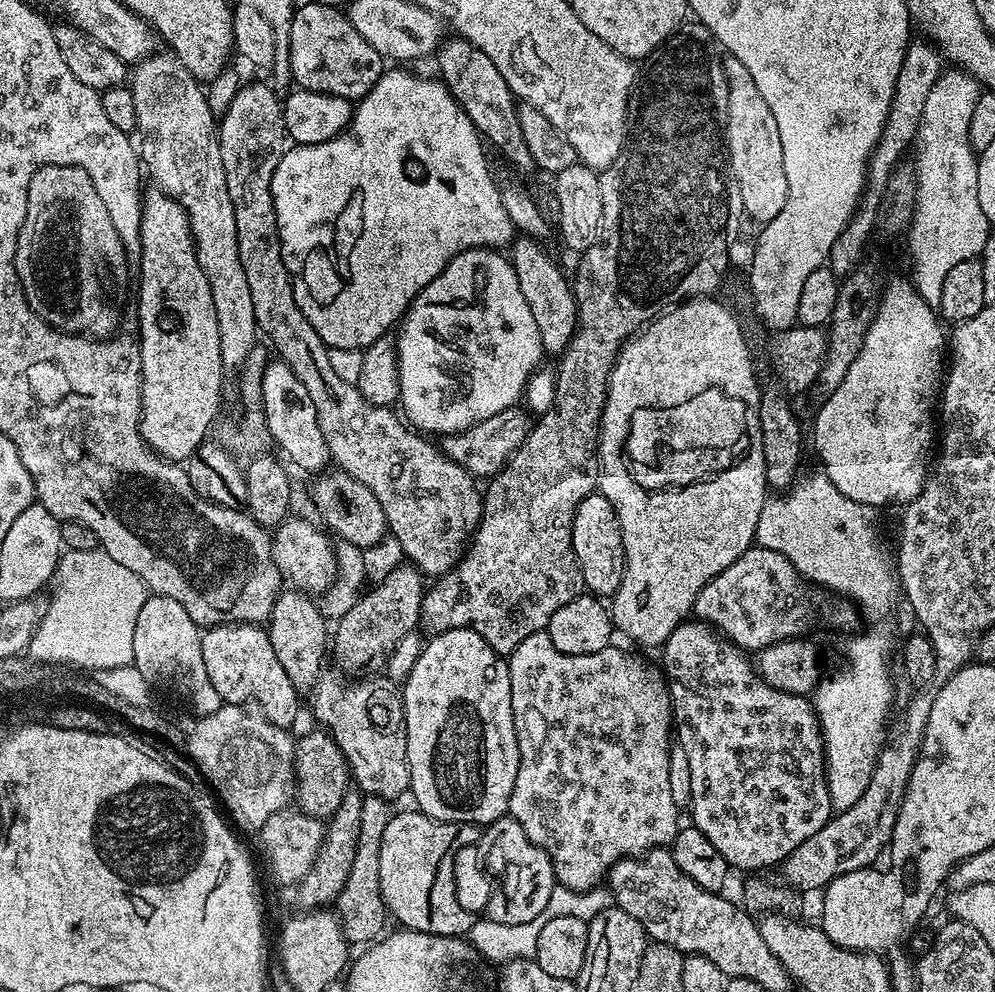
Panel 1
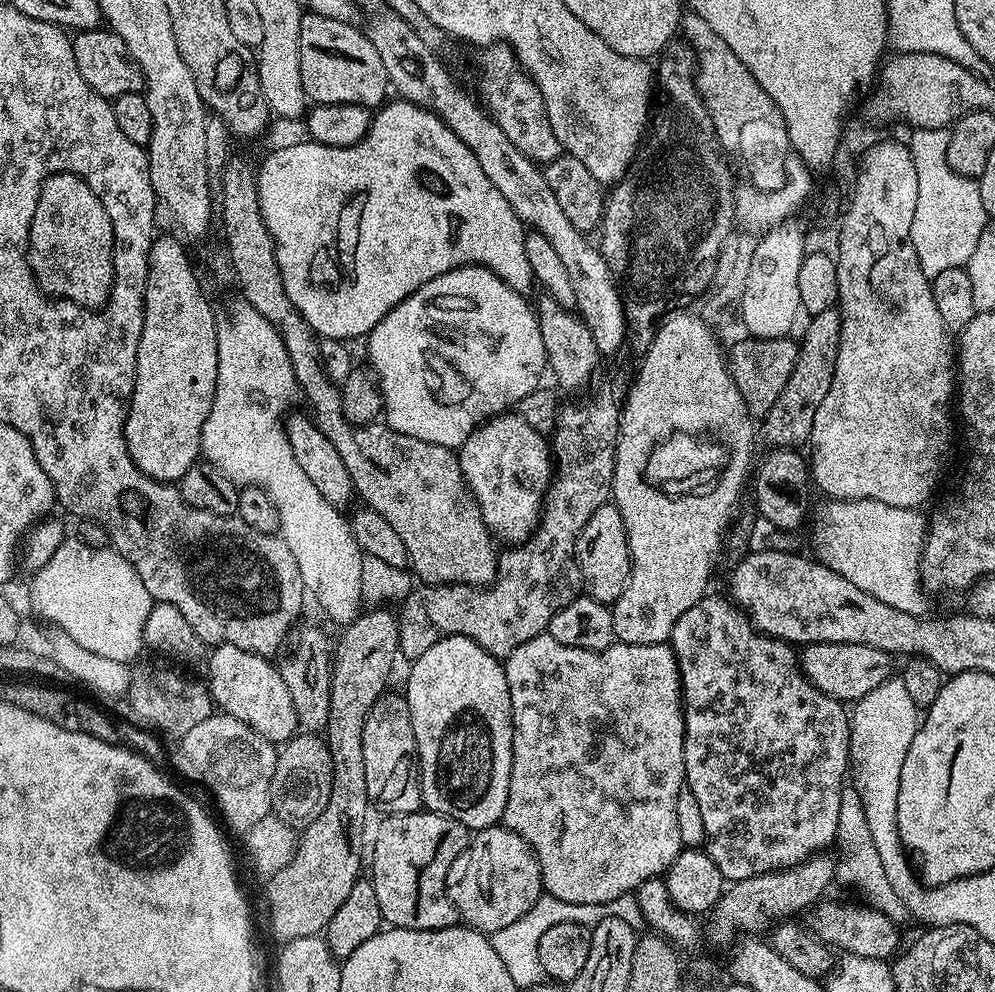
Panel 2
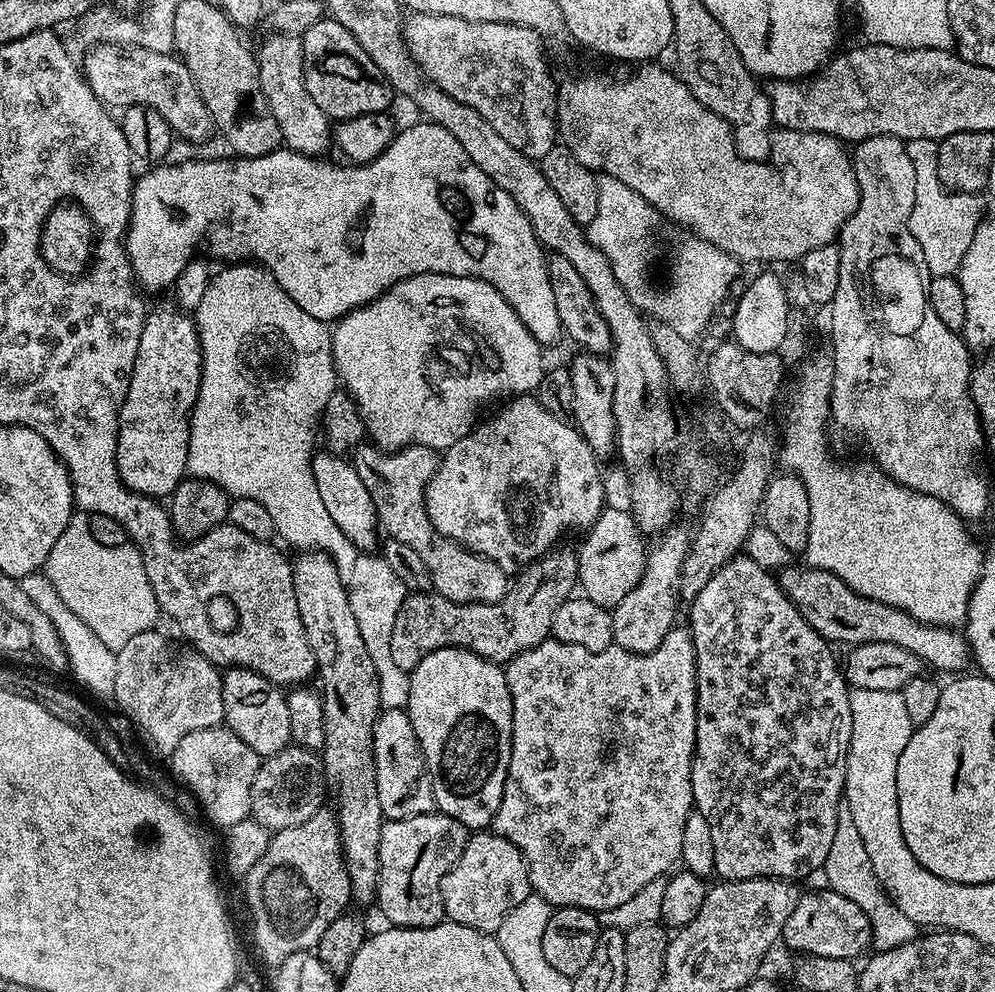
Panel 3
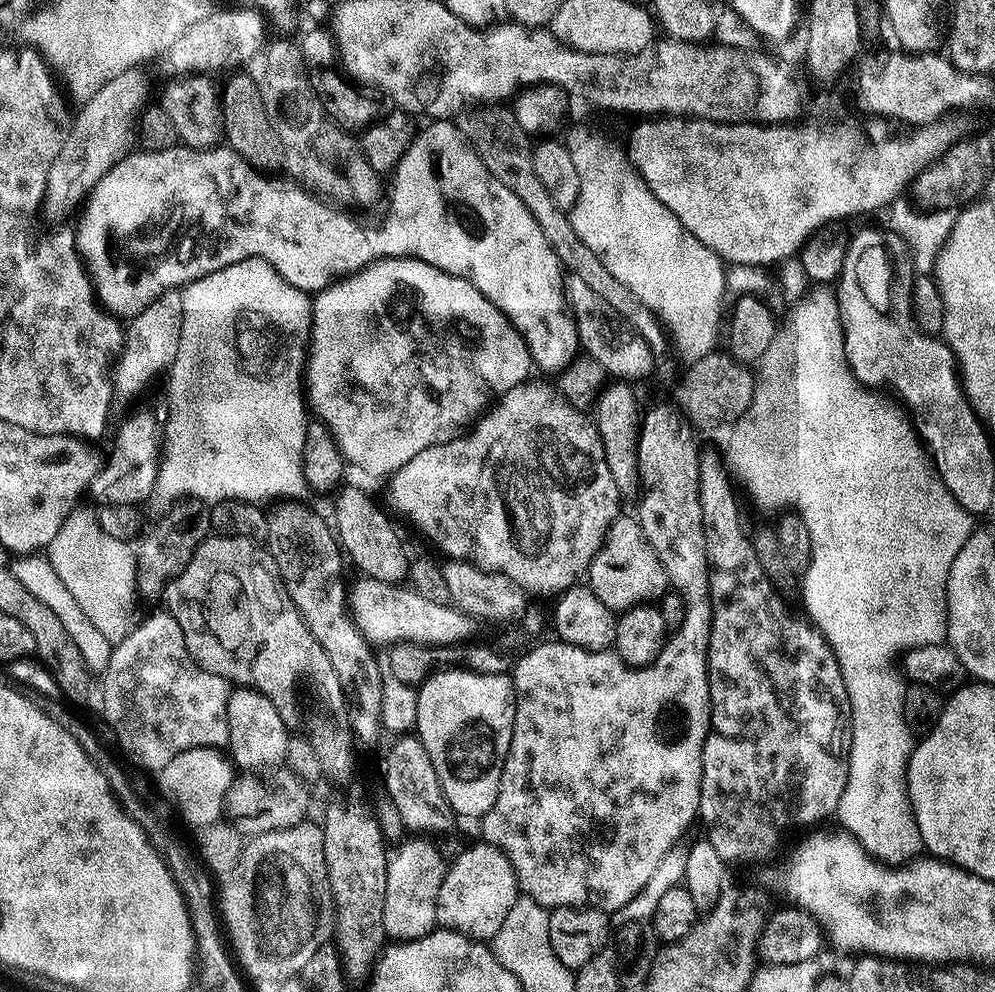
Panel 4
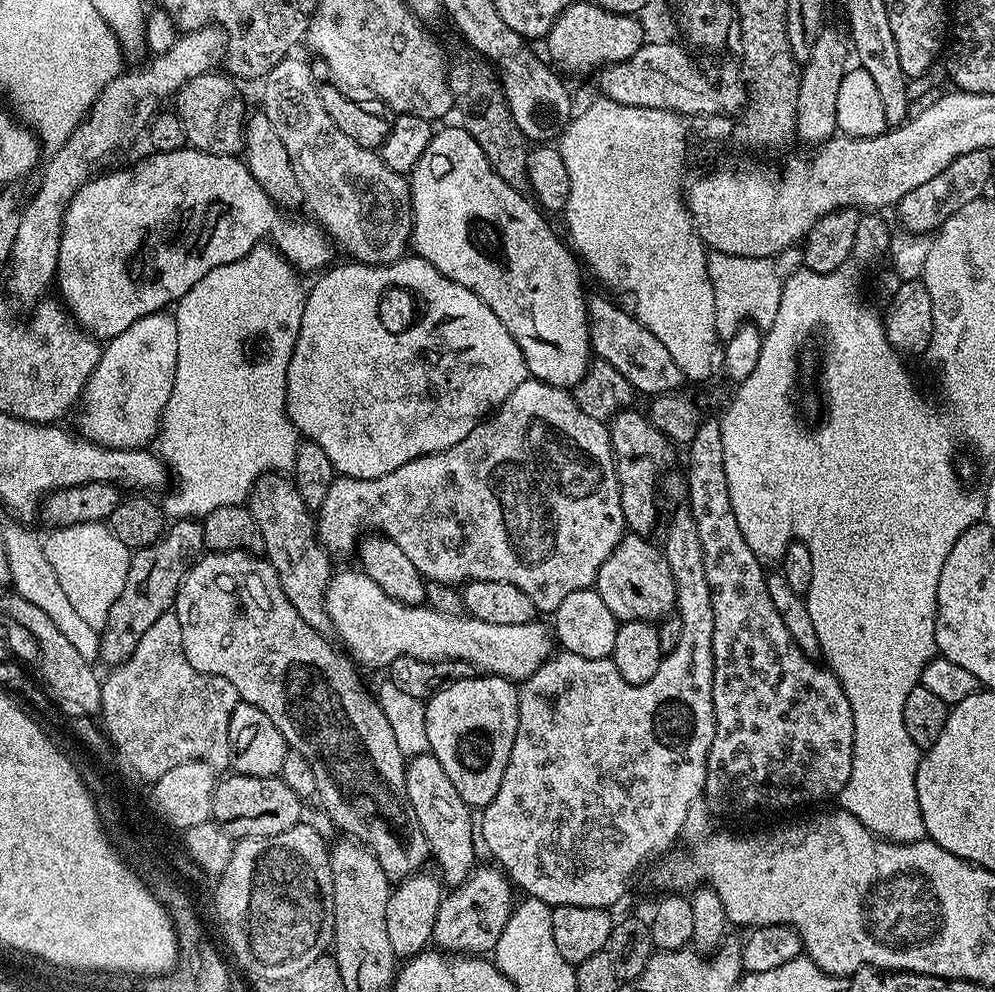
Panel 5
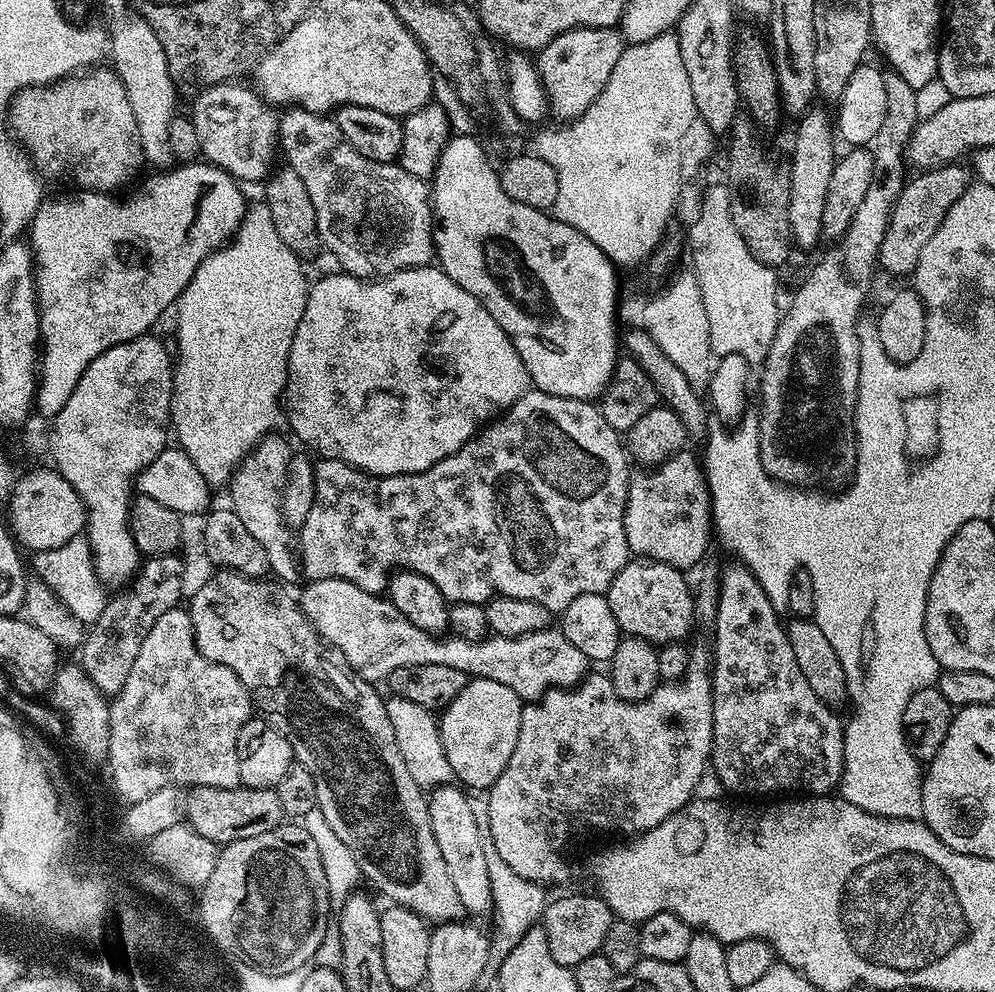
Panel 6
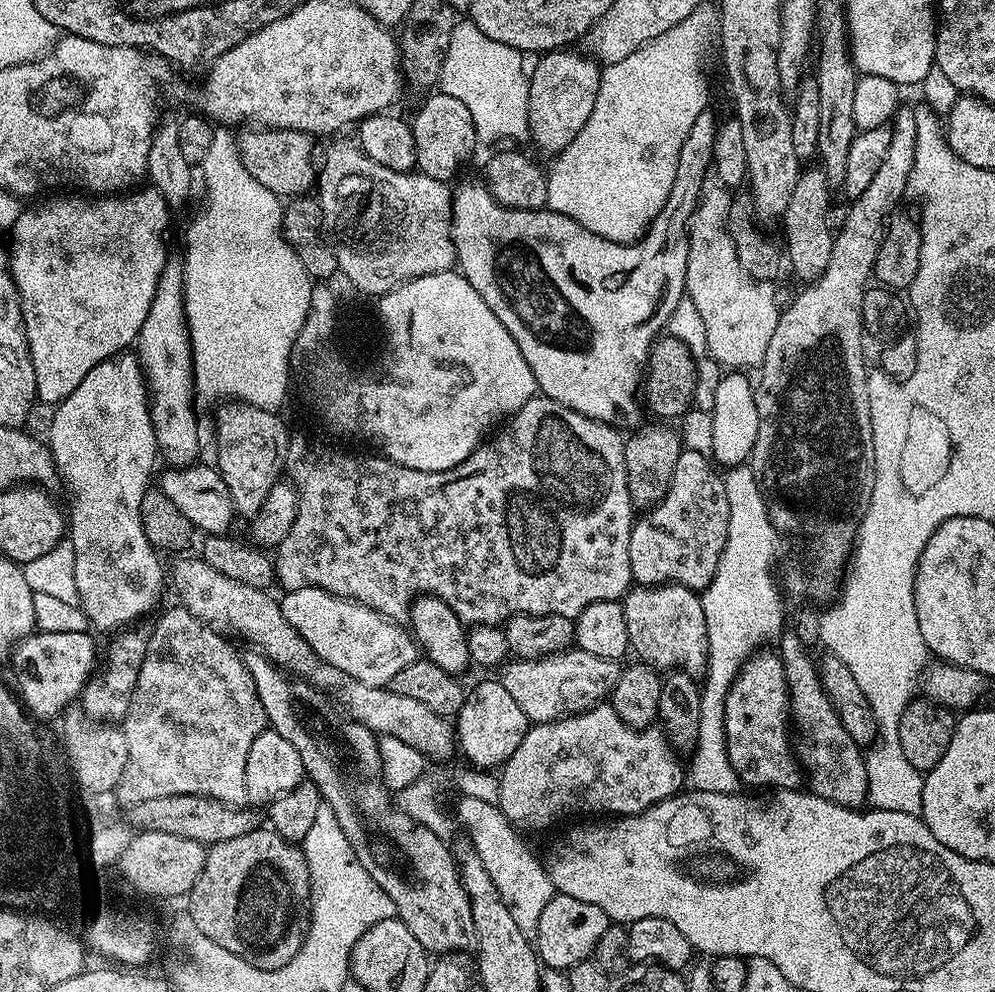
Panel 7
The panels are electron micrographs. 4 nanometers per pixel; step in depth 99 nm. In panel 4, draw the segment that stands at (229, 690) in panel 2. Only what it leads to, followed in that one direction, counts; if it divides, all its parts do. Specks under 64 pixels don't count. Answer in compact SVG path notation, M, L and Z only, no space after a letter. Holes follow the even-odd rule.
M237 687L228 693L228 743L226 745L227 755L233 765L240 770L272 770L284 764L286 758L286 746L290 729L282 722L278 710L268 698L253 688Z

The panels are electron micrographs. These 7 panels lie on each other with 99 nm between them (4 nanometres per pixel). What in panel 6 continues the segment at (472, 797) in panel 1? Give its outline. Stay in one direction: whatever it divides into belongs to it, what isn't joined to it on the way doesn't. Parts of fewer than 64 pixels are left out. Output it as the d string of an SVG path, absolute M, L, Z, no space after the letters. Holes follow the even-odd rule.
M469 679L468 685L450 702L447 708L439 713L442 748L446 752L446 759L450 762L455 779L465 789L481 788L487 790L494 782L498 782L498 774L506 770L506 762L510 762L510 754L514 754L514 746L518 746L518 730L522 726L522 710L524 704L520 696L510 690L510 686L502 686L502 682Z

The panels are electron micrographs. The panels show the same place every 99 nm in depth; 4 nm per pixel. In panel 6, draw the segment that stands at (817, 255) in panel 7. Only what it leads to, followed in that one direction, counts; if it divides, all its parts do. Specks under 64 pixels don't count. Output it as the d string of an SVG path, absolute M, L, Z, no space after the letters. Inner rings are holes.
M819 106L809 108L799 117L797 124L800 125L796 128L796 141L792 144L792 168L790 164L788 172L790 182L788 217L795 247L800 249L812 248L816 243L821 243L824 235L822 206L826 206L826 190L830 190L830 174L834 174L838 151L836 152L833 117L829 114L827 116Z

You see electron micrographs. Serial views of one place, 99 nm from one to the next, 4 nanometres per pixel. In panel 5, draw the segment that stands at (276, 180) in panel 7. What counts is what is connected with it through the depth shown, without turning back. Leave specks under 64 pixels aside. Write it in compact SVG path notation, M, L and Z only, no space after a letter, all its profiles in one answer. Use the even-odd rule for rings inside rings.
M211 70L186 82L184 87L174 96L174 101L176 101L174 111L182 122L184 133L191 147L197 148L199 152L209 152L219 156L236 156L242 148L242 116L240 120L240 111L244 108L244 100L240 97L239 90L235 88L237 85L227 75L221 74L219 76L217 72Z

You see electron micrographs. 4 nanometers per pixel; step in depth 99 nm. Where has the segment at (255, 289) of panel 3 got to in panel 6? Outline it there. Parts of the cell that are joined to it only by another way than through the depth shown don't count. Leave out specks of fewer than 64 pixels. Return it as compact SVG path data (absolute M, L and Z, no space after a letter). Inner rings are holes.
M257 202L249 207L244 214L244 221L240 223L240 229L235 236L222 248L217 248L211 252L205 260L198 266L194 278L186 286L186 290L180 295L178 303L175 305L176 312L176 348L178 355L174 360L174 375L172 377L172 414L170 417L171 427L174 429L174 440L184 453L198 466L202 478L206 478L209 486L216 484L227 485L231 481L232 475L236 472L236 467L242 463L249 452L264 439L265 436L275 433L279 424L285 423L286 417L282 411L281 400L284 395L284 387L288 381L288 355L290 346L294 342L294 330L298 330L298 322L302 322L302 310L306 310L306 298L310 280L304 277L304 268L301 257L295 256L278 238L278 230L274 230L274 218L270 218L268 205Z

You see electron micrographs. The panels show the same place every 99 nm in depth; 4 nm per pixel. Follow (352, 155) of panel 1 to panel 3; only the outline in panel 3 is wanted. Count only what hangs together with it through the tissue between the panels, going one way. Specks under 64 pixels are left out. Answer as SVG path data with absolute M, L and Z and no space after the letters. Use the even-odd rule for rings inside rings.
M433 122L416 124L413 128L397 131L396 136L369 164L327 164L327 159L303 156L297 152L289 152L281 146L275 152L265 156L249 156L247 158L231 158L232 160L184 160L181 164L161 163L152 166L144 177L137 179L132 185L132 213L128 219L128 234L124 237L124 248L128 251L133 277L145 293L160 292L163 288L171 289L176 283L178 274L188 265L189 260L197 255L196 247L208 239L208 248L217 256L220 262L244 262L251 257L257 265L263 266L272 273L272 277L282 286L284 293L306 314L325 322L335 322L341 316L346 316L356 308L378 299L387 288L393 288L400 280L405 280L418 274L433 272L447 276L473 276L475 280L494 286L506 298L506 302L522 318L522 326L530 330L530 334L541 346L548 346L556 339L561 339L562 329L558 318L558 306L554 306L554 292L550 290L548 278L548 256L546 249L534 234L530 222L518 202L504 189L500 189L487 174L483 173L467 157L459 145L457 138L449 130Z

